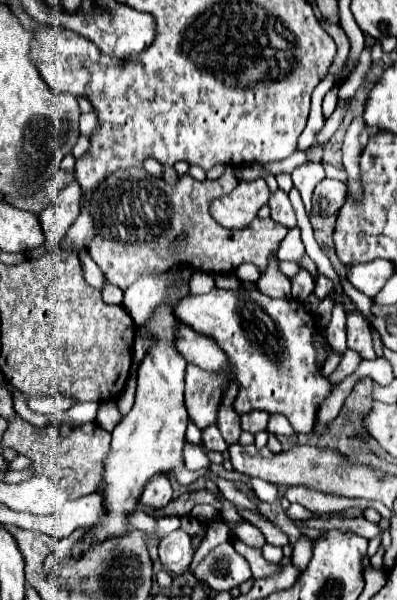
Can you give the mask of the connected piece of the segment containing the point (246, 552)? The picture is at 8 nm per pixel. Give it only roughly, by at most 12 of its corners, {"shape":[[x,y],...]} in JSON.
{"shape":[[242,541],[234,543],[240,555],[248,559],[255,579],[276,575],[284,569],[270,563],[260,549]]}

